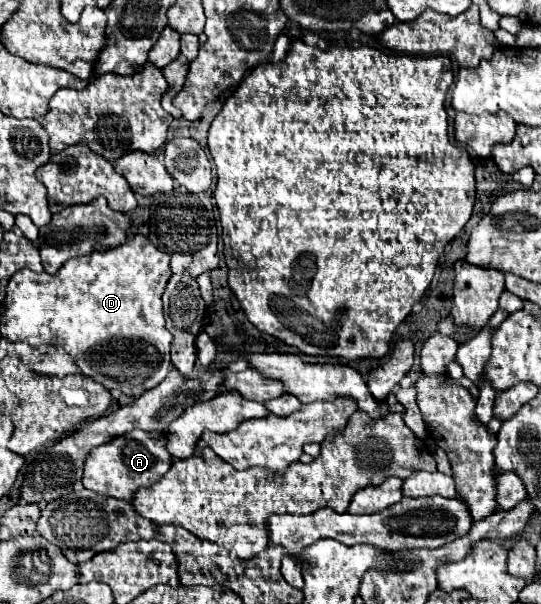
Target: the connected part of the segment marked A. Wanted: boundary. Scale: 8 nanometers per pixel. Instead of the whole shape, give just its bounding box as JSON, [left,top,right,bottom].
[81,429,171,501]

